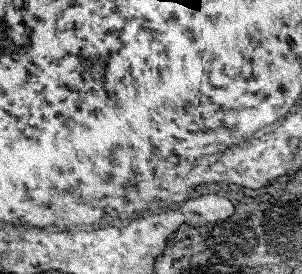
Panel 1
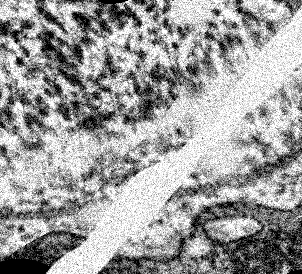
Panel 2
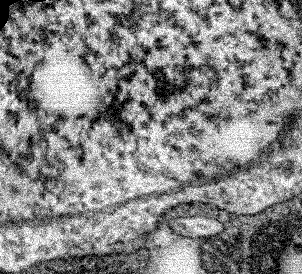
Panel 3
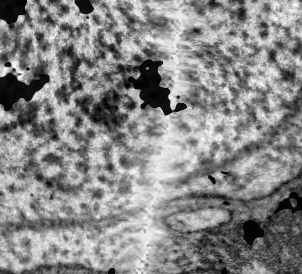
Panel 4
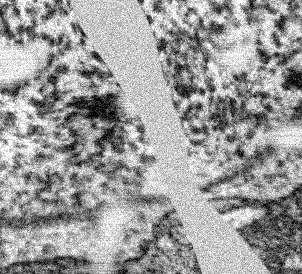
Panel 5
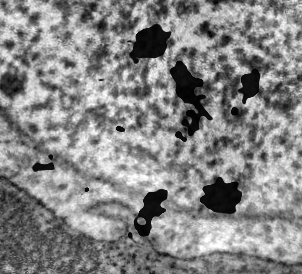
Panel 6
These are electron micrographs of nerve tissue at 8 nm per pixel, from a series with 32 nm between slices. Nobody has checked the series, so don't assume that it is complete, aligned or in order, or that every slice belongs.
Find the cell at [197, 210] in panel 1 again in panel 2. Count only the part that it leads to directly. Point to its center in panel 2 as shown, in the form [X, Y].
[229, 229]

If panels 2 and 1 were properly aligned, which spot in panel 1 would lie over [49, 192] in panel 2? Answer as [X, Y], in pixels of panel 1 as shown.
[63, 203]

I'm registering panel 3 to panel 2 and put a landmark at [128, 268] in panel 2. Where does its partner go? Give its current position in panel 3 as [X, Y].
[96, 268]

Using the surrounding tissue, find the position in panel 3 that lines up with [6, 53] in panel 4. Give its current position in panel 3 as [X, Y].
[9, 48]

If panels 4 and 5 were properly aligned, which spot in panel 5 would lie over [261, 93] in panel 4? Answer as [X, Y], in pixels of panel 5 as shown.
[268, 97]

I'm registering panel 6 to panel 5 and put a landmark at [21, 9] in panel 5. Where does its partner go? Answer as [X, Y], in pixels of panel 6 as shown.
[261, 4]

